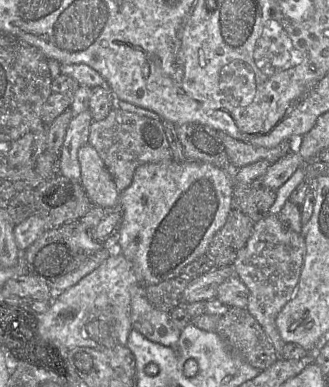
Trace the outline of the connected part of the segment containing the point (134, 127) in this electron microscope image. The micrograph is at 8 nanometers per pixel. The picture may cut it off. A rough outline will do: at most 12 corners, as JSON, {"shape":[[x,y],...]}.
{"shape":[[113,107],[88,144],[119,193],[172,159],[160,119]]}

